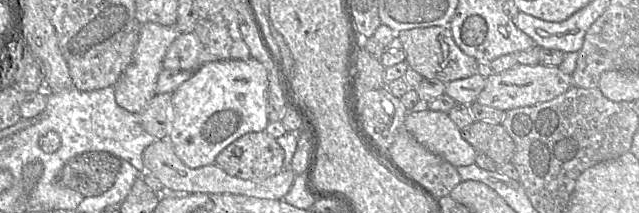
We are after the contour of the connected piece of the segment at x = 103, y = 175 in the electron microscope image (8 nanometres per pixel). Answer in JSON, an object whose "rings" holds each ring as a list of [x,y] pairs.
{"rings":[[[85,152],[65,163],[57,181],[84,197],[95,197],[112,187],[120,166],[120,159],[110,153]]]}

